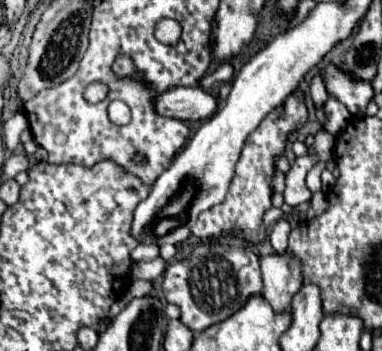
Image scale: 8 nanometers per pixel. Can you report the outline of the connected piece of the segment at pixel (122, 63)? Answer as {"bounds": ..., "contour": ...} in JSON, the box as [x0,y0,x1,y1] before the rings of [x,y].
{"bounds":[113,55,137,77],"contour":[[[121,55],[119,59],[115,59],[115,63],[113,63],[113,71],[115,71],[119,77],[129,77],[129,75],[135,77],[135,75],[137,75],[137,71],[135,71],[131,59],[127,59],[125,55]]]}

